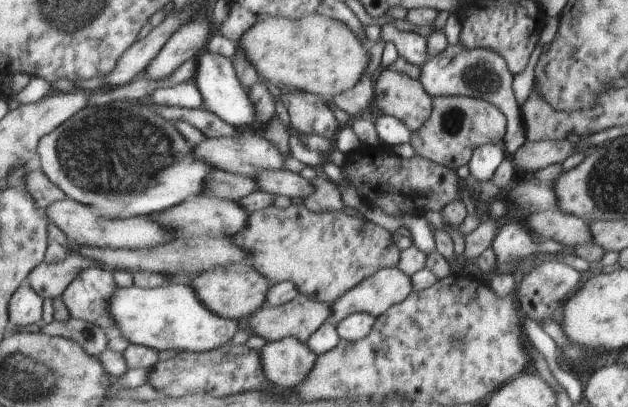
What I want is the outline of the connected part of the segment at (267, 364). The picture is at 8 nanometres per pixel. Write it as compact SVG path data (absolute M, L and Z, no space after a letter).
M294 337L268 342L258 351L262 371L271 384L282 389L300 385L316 363L316 353Z

